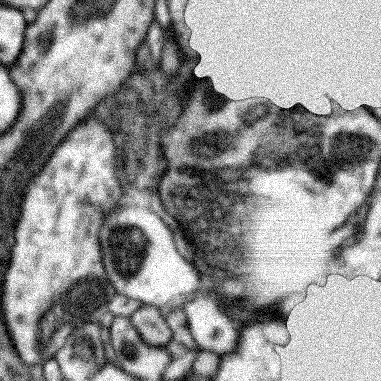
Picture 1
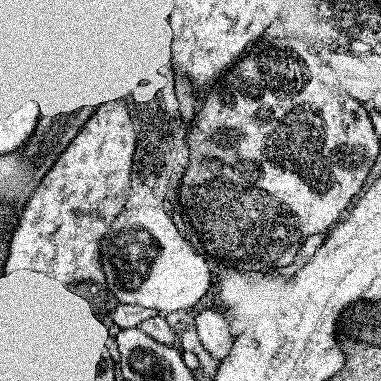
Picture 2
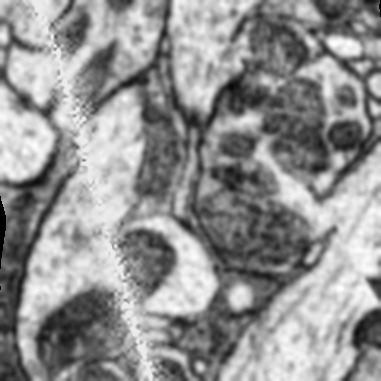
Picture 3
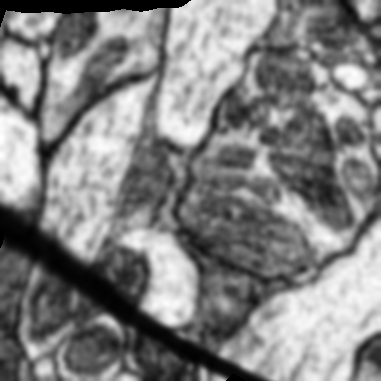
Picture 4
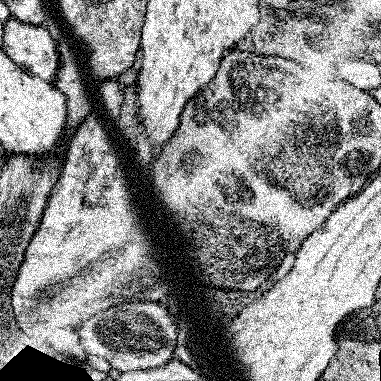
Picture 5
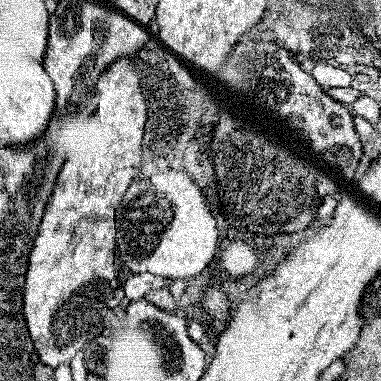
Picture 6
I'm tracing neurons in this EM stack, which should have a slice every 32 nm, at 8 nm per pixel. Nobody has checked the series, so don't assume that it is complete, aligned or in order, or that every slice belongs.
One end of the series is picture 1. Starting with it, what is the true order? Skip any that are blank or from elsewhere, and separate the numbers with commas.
1, 2, 6, 3, 5, 4

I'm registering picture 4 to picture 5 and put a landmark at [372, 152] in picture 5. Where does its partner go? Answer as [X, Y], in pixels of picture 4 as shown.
[365, 164]

